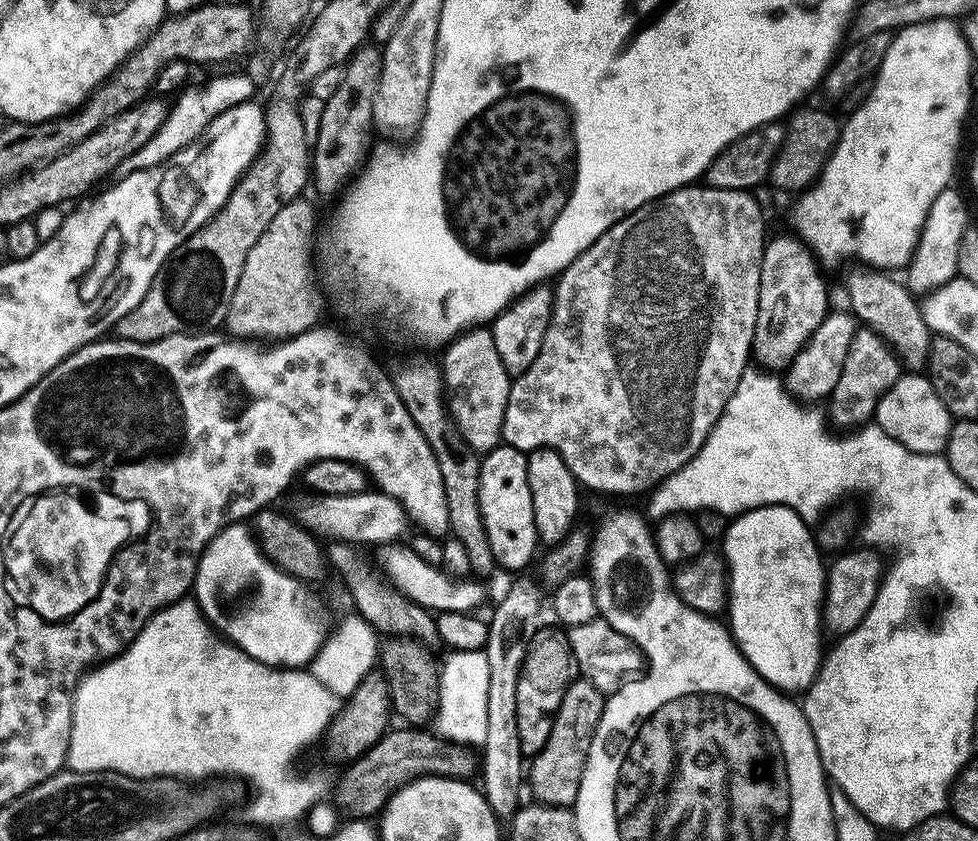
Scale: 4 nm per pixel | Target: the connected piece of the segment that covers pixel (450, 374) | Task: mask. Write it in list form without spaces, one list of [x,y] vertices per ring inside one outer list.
[[[477,326],[451,341],[443,349],[442,384],[446,389],[446,409],[459,437],[477,454],[487,454],[501,443],[504,430],[504,415],[508,405],[510,377],[502,366],[502,358],[498,358],[498,349],[494,346],[494,338],[487,327]]]

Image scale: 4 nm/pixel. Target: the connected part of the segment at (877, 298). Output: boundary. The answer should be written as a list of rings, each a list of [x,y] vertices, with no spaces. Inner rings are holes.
[[[868,270],[868,271],[865,271],[865,273],[866,273],[865,276],[863,276],[862,273],[856,272],[848,280],[849,286],[852,287],[852,308],[850,307],[851,315],[855,316],[857,321],[859,321],[861,325],[867,326],[871,328],[873,332],[878,333],[880,337],[882,337],[882,339],[884,339],[885,342],[887,342],[889,348],[891,348],[892,351],[895,352],[896,359],[900,361],[901,365],[903,365],[903,367],[907,369],[909,373],[912,373],[912,374],[923,373],[926,368],[926,361],[928,360],[928,352],[931,350],[932,338],[934,333],[931,328],[928,328],[926,326],[926,322],[924,321],[924,314],[923,314],[921,305],[918,303],[917,297],[913,295],[913,293],[909,292],[907,287],[905,287],[905,285],[901,283],[901,281],[899,284],[898,281],[891,280],[891,278],[888,277],[891,275],[881,274],[879,271],[876,271],[876,270]]]

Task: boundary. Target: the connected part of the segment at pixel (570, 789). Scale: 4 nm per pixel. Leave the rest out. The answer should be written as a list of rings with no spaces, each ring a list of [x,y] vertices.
[[[578,678],[566,690],[566,698],[562,698],[562,706],[556,711],[550,738],[546,738],[542,751],[531,757],[532,769],[529,767],[526,772],[527,783],[532,783],[532,792],[536,795],[533,797],[539,803],[551,804],[553,808],[575,805],[588,751],[604,713],[605,699],[605,693],[583,678]]]

